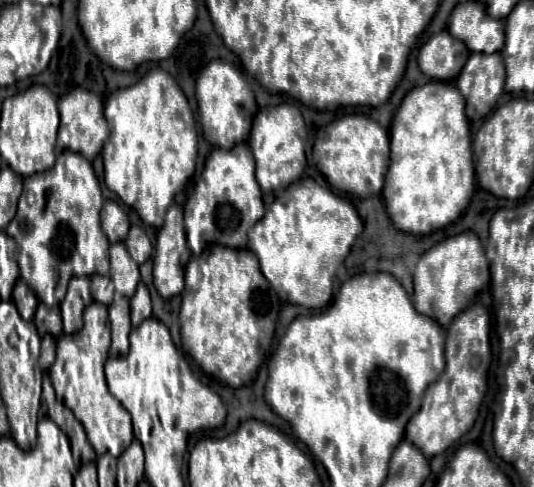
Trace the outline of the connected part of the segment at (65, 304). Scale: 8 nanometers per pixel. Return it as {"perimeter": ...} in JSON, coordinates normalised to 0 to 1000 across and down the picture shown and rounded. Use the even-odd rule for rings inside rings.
{"perimeter":[[[165,569],[131,573],[124,610],[112,622],[112,643],[120,655],[120,684],[142,684],[154,671],[154,639],[165,622],[172,622],[165,585],[169,585]]]}

